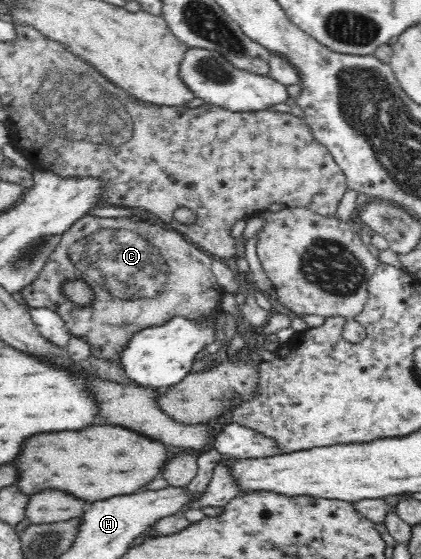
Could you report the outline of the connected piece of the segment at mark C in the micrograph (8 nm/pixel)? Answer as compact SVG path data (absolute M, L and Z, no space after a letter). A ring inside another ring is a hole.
M88 214L62 234L60 243L49 255L36 279L22 287L20 292L28 308L46 308L58 313L70 336L88 343L92 357L120 364L122 351L142 328L166 324L174 315L200 320L200 317L210 315L212 309L216 309L225 291L216 282L212 260L212 256L178 231L163 229L158 224L149 225L144 220L134 223L130 218L106 218ZM74 280L83 280L92 289L94 299L88 305L78 305L69 301L65 295L63 287Z

